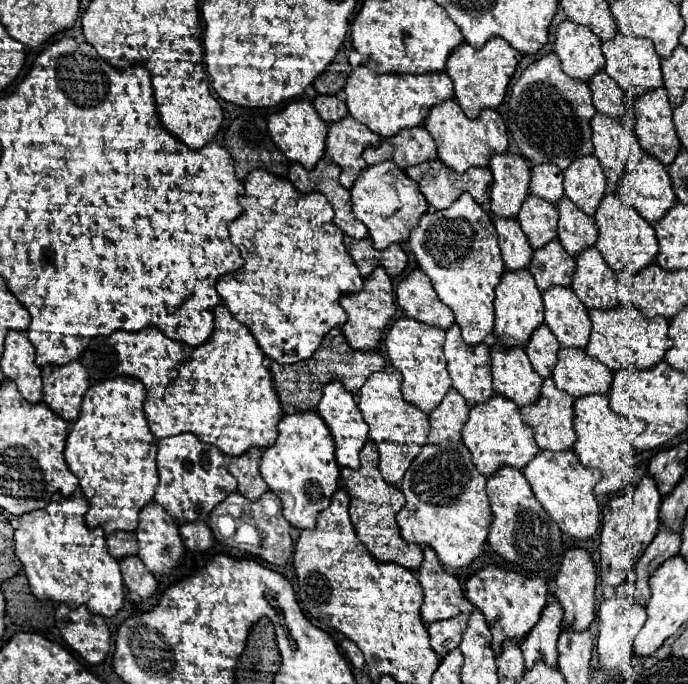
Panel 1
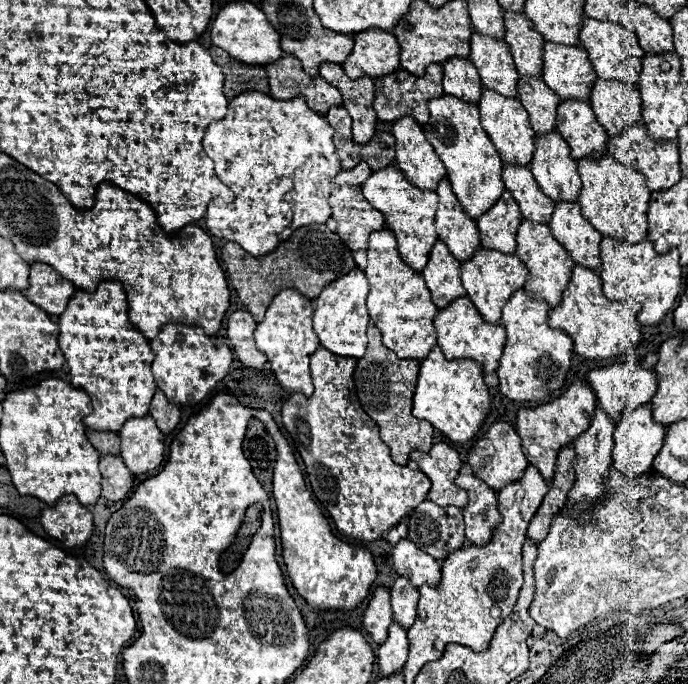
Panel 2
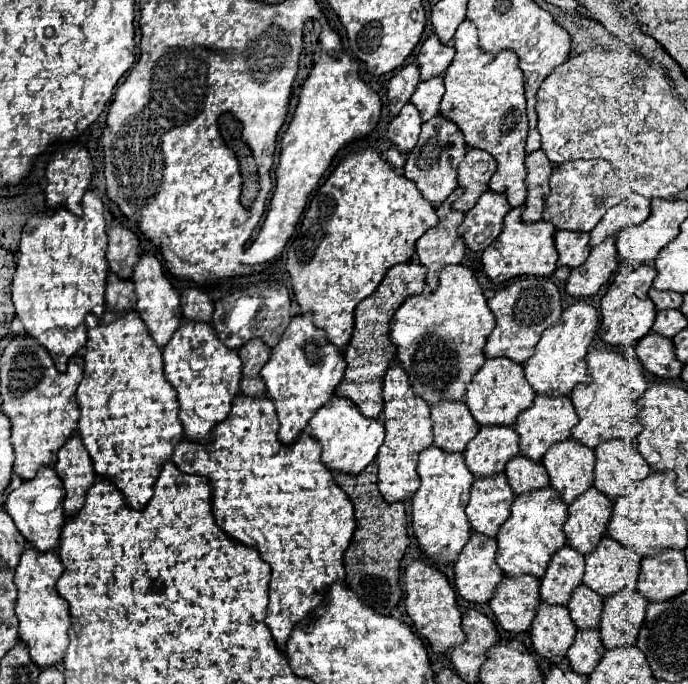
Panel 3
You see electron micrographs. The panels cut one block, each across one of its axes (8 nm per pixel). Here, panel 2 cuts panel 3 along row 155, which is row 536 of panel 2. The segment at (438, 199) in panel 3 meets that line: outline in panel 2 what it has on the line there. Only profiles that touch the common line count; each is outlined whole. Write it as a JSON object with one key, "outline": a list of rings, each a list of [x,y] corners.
{"outline":[[[432,500],[420,502],[410,512],[408,536],[426,554],[444,560],[446,554],[464,546],[464,518],[458,506],[438,506]]]}

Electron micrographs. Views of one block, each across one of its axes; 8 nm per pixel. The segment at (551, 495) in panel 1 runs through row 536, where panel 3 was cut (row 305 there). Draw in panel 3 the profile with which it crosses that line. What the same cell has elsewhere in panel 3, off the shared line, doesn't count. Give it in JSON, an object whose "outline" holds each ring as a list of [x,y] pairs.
{"outline":[[[578,300],[562,312],[562,318],[554,328],[548,328],[538,342],[536,354],[524,364],[524,374],[528,384],[536,394],[542,396],[570,396],[574,386],[590,384],[586,354],[592,344],[598,326],[598,312],[592,304]]]}

